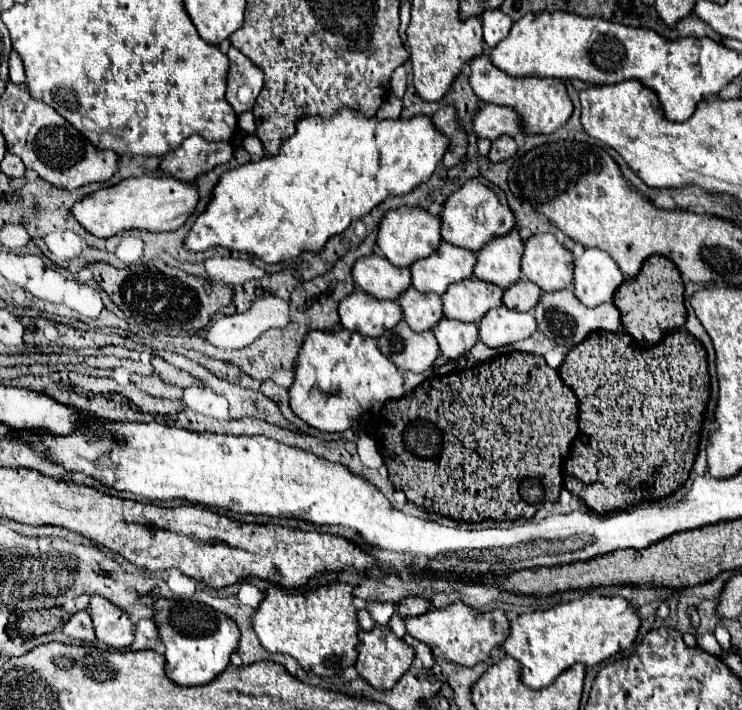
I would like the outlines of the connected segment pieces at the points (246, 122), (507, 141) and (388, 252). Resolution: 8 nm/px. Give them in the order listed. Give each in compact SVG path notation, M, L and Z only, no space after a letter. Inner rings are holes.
M247 110L247 112L239 114L239 116L237 116L237 126L239 126L243 132L247 132L247 134L255 134L255 118L253 118L253 112Z
M501 136L491 144L491 152L489 152L489 160L491 162L501 162L507 160L509 156L513 156L517 152L517 144L511 136Z
M401 206L397 210L389 210L383 216L377 230L377 246L381 248L381 252L393 266L411 266L411 262L419 258L427 258L427 254L437 250L439 240L441 240L439 226L441 226L439 216L431 216L423 208Z

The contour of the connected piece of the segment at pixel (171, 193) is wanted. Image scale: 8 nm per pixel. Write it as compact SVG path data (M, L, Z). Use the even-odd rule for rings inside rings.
M143 174L137 178L127 178L115 186L97 190L73 206L73 214L77 222L97 238L111 238L125 230L177 230L187 218L195 212L199 202L199 190L193 182L181 182L173 176L155 176Z

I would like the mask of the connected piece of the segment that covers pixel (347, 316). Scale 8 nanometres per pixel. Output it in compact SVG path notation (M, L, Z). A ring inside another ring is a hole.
M355 290L339 302L339 316L343 328L359 332L369 338L379 338L383 330L401 322L403 312L395 300L377 300L363 290Z

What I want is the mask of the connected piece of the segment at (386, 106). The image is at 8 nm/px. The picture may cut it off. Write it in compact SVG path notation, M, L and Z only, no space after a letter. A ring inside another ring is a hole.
M390 93L385 98L381 108L378 110L376 118L379 118L379 120L397 119L401 115L401 110L402 100Z

